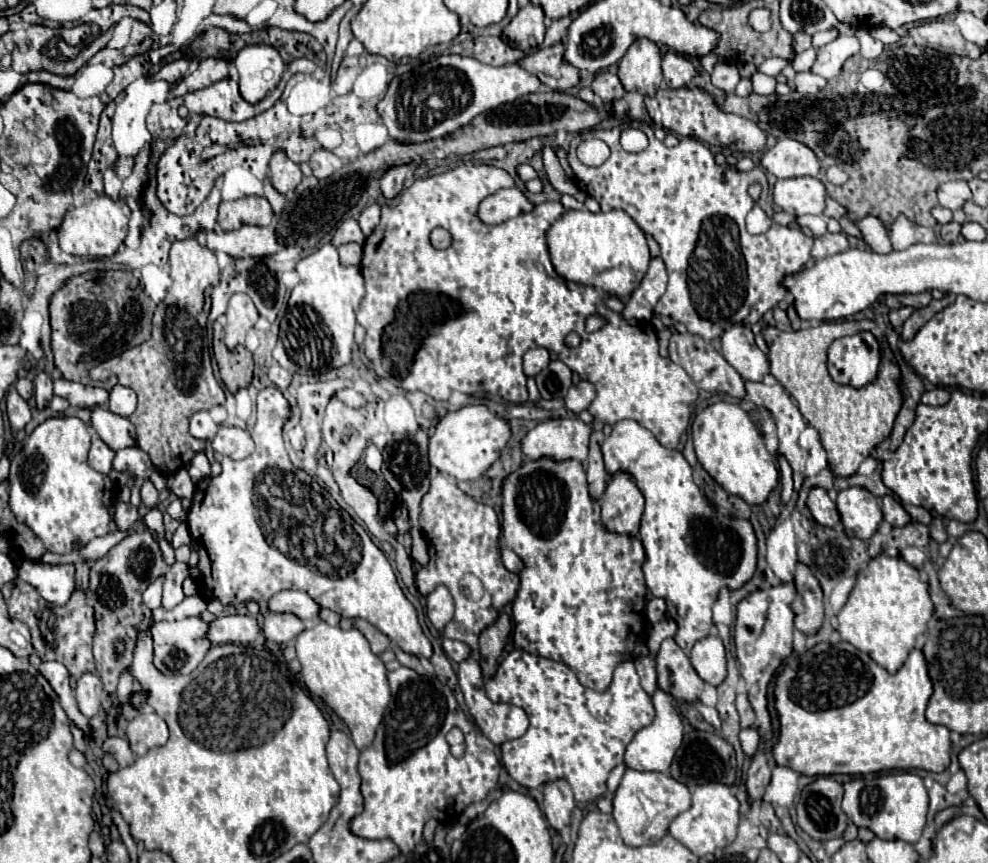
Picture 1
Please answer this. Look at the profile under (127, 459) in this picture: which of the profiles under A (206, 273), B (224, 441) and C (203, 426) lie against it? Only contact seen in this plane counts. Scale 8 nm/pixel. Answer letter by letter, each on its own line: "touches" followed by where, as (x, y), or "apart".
A: touches (146, 454)
B: apart
C: apart

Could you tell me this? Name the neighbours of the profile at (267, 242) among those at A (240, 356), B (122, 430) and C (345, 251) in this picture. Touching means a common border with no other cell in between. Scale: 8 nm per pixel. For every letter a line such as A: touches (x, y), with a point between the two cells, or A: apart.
A: apart
B: apart
C: apart

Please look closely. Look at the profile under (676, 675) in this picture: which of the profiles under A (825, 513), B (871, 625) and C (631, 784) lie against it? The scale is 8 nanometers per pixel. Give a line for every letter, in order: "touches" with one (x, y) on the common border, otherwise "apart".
A: apart
B: apart
C: apart

